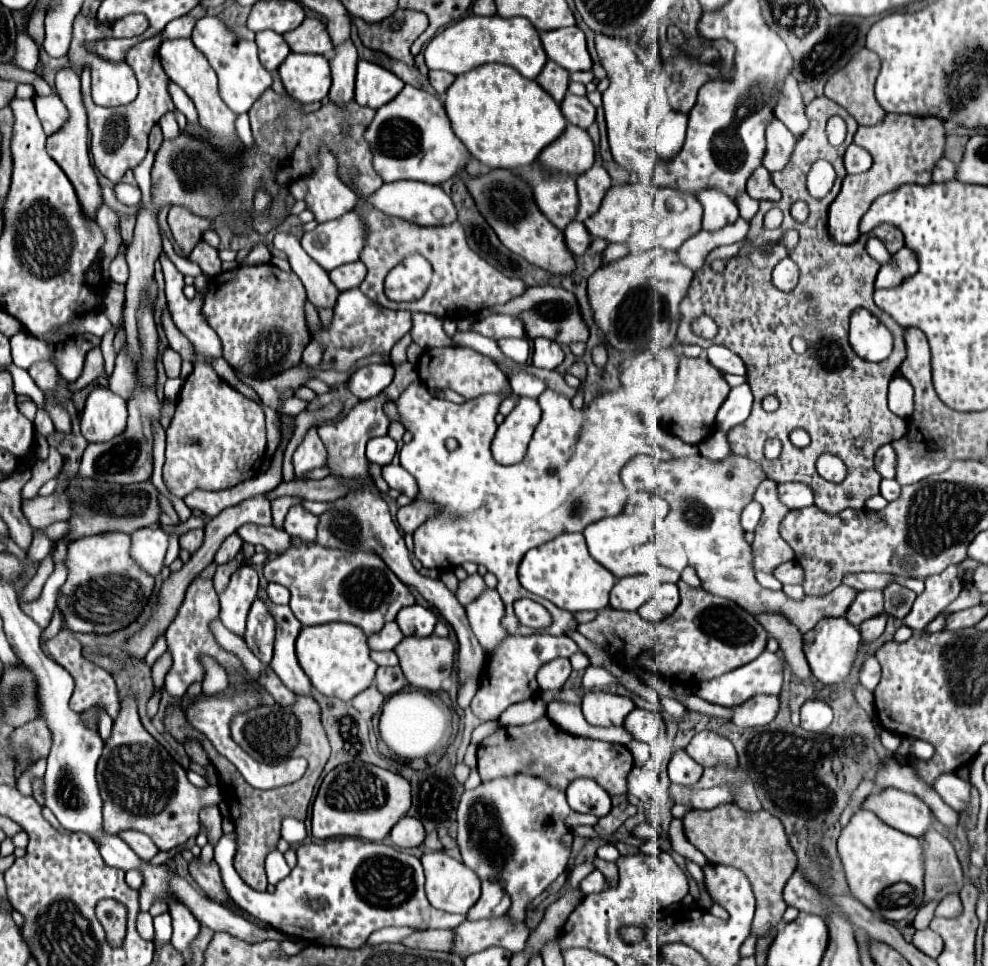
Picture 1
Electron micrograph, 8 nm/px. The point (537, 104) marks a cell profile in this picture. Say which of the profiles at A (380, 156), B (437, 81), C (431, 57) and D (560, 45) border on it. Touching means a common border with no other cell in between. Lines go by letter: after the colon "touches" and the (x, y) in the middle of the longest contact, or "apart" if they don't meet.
A: touches (454, 132)
B: touches (448, 87)
C: touches (498, 63)
D: apart

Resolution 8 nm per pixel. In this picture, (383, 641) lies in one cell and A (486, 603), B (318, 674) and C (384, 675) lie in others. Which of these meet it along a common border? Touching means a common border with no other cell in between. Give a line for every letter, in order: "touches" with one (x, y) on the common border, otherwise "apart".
A: apart
B: touches (368, 644)
C: apart

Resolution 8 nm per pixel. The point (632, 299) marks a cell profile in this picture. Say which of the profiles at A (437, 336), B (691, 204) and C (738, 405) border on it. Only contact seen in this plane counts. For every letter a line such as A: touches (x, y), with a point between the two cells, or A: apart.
A: apart
B: touches (654, 247)
C: apart

